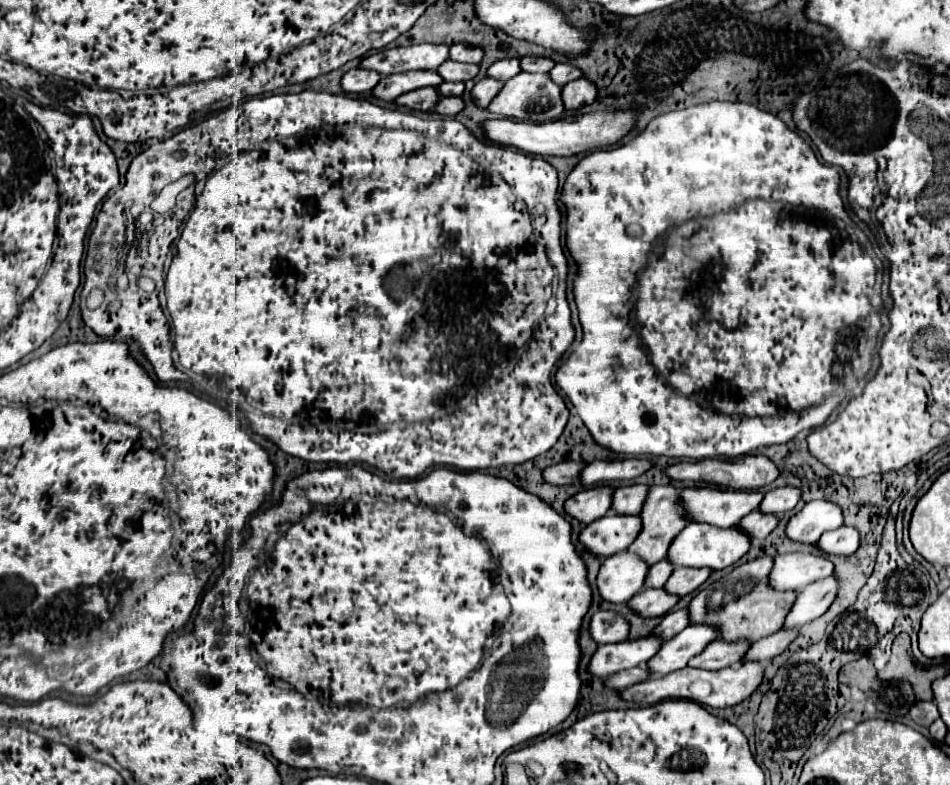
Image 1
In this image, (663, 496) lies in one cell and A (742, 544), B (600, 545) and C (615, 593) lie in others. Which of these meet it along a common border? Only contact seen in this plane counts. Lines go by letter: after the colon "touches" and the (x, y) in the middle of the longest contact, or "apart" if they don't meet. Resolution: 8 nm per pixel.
A: touches (674, 539)
B: touches (639, 532)
C: touches (639, 556)

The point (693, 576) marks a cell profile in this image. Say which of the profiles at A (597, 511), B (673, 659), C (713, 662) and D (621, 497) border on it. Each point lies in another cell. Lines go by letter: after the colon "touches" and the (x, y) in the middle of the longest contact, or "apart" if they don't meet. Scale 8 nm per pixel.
A: apart
B: apart
C: apart
D: apart

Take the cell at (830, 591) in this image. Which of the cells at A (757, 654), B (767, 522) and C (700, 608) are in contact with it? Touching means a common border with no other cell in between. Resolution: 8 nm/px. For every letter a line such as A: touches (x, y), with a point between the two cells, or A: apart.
A: touches (790, 628)
B: apart
C: touches (789, 610)

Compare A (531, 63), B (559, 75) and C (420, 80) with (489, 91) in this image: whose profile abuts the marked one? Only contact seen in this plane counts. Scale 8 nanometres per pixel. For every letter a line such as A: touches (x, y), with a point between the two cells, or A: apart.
A: apart
B: apart
C: apart

